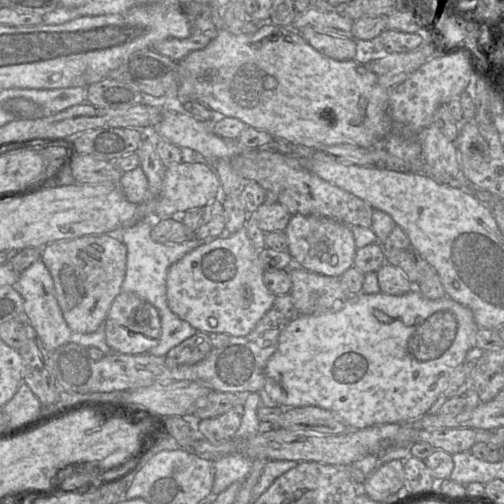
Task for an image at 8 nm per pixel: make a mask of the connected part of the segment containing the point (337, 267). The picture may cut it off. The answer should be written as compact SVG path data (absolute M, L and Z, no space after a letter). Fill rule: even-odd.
M292 215L284 230L293 262L309 272L338 277L354 264L356 245L350 227L335 219L317 215Z

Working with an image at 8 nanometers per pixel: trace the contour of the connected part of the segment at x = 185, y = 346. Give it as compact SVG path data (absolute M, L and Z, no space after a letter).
M197 331L192 337L173 347L165 355L170 367L192 365L203 360L211 351L209 334Z

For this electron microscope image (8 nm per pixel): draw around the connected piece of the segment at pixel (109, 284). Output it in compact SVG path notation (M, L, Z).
M108 234L55 241L41 248L41 260L53 278L56 298L69 328L81 334L96 331L105 322L109 308L122 292L127 262L127 248L124 243Z

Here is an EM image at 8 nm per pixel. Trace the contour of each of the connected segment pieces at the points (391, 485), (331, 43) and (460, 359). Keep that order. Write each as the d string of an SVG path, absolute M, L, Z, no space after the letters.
M392 460L381 465L365 478L362 493L372 501L382 502L396 494L404 485L404 462Z
M311 27L297 31L301 37L319 53L337 60L352 60L356 54L356 40L322 34Z
M417 288L394 296L382 292L376 294L350 295L344 302L334 301L333 308L313 314L297 315L280 333L275 353L268 360L263 388L267 398L280 408L316 406L334 413L349 429L360 430L385 424L401 424L413 421L427 414L431 406L442 395L455 370L465 362L466 354L475 347L478 331L473 313L451 298L444 296L437 300L424 297Z

